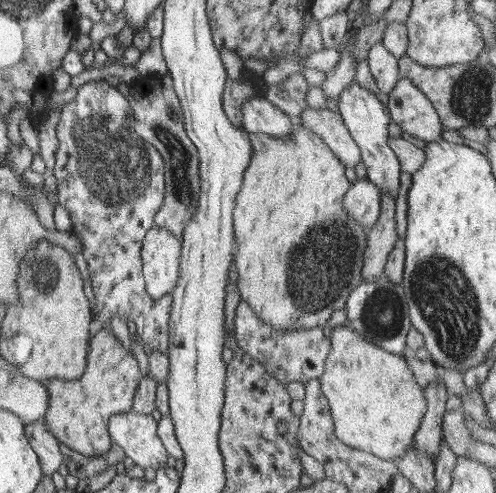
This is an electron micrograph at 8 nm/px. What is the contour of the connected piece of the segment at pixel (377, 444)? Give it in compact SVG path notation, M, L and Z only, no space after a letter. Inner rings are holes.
M348 324L334 328L330 337L330 354L319 378L335 423L335 434L347 446L372 454L384 461L396 461L409 447L426 412L425 392L418 386L413 370L402 354L397 355L374 345Z

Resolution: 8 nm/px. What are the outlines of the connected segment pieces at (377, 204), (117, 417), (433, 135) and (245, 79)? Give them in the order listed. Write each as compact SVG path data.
M357 179L342 197L344 210L360 227L370 230L381 213L381 194L376 184L367 179Z
M134 410L115 414L110 420L110 436L114 445L120 447L125 456L142 469L152 468L157 471L168 462L167 450L158 436L158 424L151 414L140 414Z
M400 78L389 93L388 109L403 132L425 142L441 138L445 128L436 107L408 78Z
M242 72L237 82L228 76L226 88L223 90L223 109L235 126L243 128L243 106L248 98L264 98L263 76L255 72Z

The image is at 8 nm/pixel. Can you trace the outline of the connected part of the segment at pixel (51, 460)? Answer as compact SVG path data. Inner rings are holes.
M42 418L26 425L26 438L39 456L44 477L51 477L63 463L62 444L48 431Z

